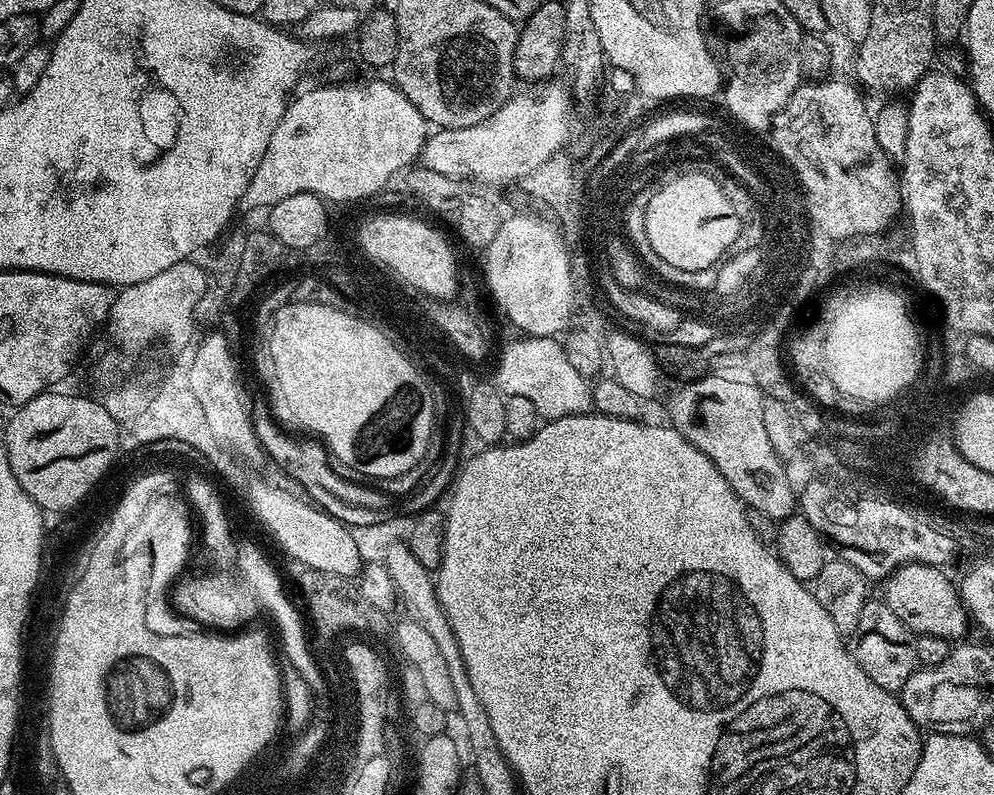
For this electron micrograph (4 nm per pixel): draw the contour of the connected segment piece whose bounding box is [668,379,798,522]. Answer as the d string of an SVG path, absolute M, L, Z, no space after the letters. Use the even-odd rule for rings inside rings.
M705 379L694 380L685 383L682 388L668 400L668 416L671 427L681 432L690 443L714 466L718 466L718 474L730 482L734 494L749 509L761 511L762 514L769 515L777 522L785 520L786 517L793 515L794 509L798 504L798 492L792 489L792 480L788 477L785 461L780 459L780 455L770 446L770 437L766 434L766 426L762 422L762 410L766 399L763 392L754 387L721 386L708 383Z

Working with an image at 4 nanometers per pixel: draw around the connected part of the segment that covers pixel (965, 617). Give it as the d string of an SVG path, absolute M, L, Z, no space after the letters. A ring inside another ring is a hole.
M907 564L892 573L883 585L884 603L894 610L894 614L898 614L898 618L902 618L902 622L917 637L933 636L956 642L970 628L968 610L960 599L957 585L946 573L944 568L935 568L929 564Z

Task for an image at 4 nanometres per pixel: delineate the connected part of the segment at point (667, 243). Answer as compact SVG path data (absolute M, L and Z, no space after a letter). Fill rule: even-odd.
M687 177L676 180L669 188L664 188L656 200L652 200L652 208L646 208L650 234L653 235L654 254L658 258L666 258L670 266L678 266L680 270L712 270L729 255L732 243L737 243L738 237L734 234L734 217L732 208L720 192L716 192L715 185L705 177Z

